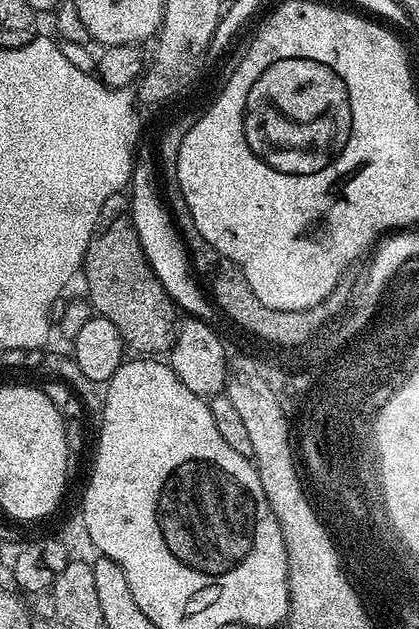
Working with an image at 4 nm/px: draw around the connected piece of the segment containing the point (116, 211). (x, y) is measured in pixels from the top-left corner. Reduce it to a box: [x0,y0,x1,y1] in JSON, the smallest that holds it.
[82,192,178,354]

